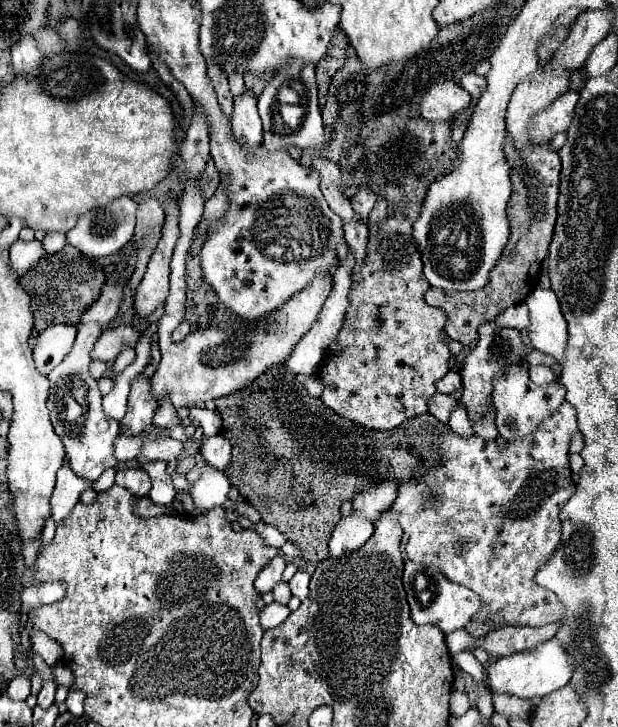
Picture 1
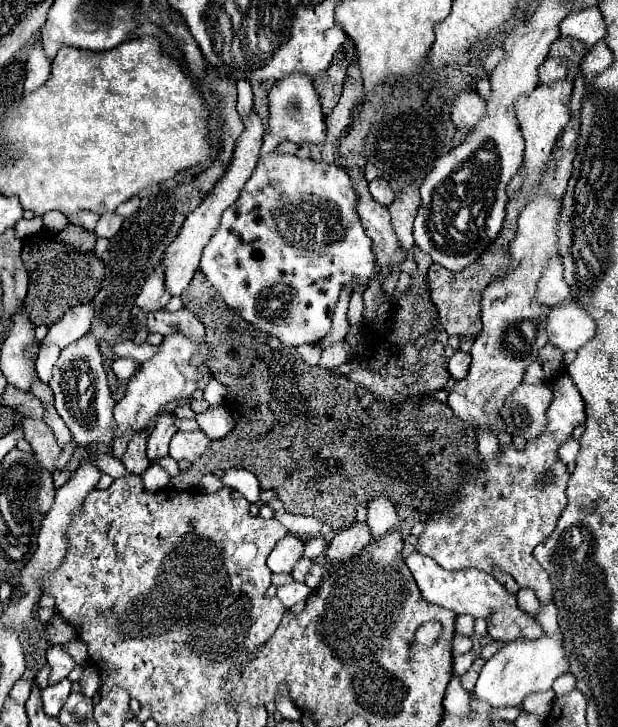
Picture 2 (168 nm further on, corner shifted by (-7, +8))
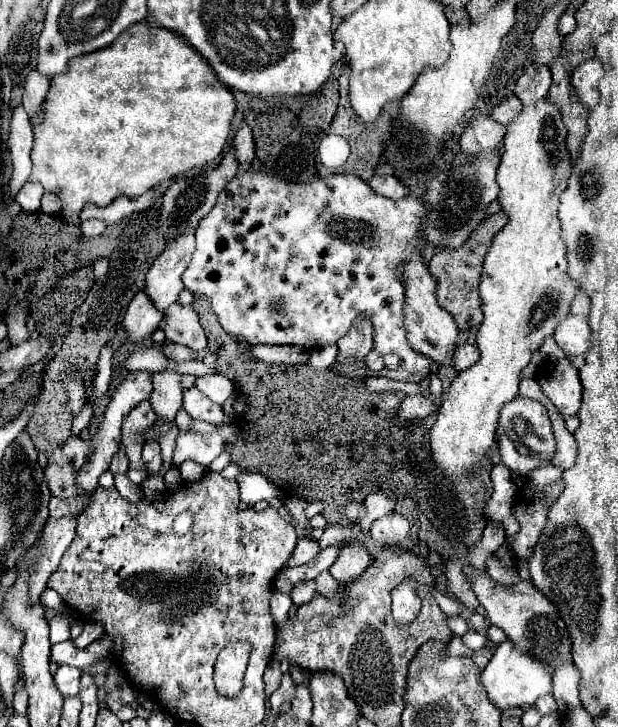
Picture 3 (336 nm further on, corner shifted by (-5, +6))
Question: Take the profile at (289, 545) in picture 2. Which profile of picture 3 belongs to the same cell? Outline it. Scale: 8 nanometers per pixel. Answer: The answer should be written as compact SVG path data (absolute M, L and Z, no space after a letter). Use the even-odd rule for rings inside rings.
M300 538L292 556L290 556L290 560L284 566L302 566L302 564L314 560L318 556L318 552L320 552L320 544L316 540Z

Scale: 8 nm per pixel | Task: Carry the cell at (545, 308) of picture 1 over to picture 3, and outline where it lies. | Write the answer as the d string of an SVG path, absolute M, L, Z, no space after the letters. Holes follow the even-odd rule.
M568 316L558 324L558 330L554 332L554 338L558 346L568 356L580 356L590 350L590 326L588 318L584 316Z

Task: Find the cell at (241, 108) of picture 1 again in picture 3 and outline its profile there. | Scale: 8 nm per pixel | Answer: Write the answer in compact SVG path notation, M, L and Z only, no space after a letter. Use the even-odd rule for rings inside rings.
M194 230L190 234L182 234L178 242L170 242L148 270L144 292L158 310L164 312L168 306L178 302L178 294L184 290L182 274L190 264L192 252Z

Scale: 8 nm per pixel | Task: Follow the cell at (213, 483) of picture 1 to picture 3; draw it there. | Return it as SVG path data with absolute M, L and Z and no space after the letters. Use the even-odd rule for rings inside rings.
M240 474L236 478L236 482L240 484L240 498L242 502L254 506L256 502L268 500L268 502L276 502L280 498L280 488L266 480L262 474Z

